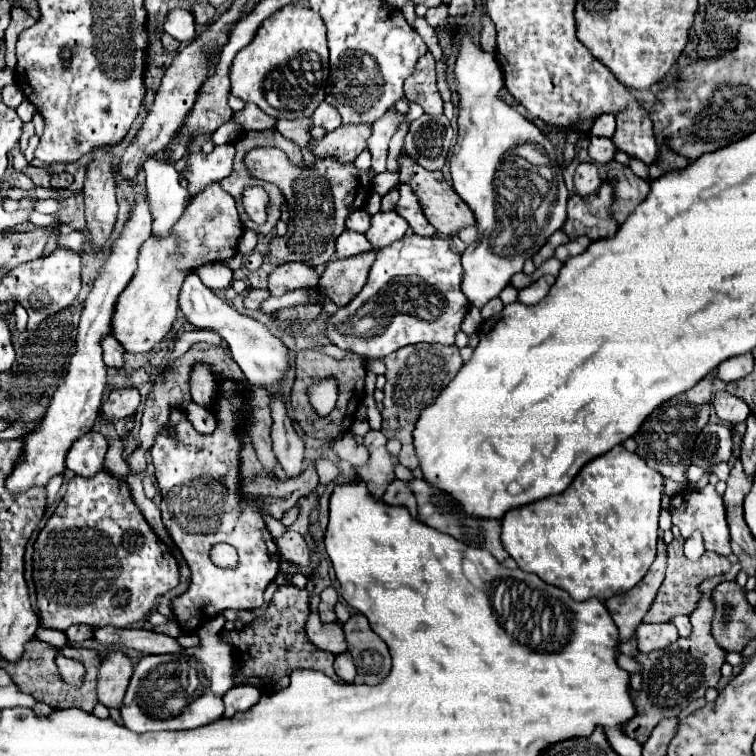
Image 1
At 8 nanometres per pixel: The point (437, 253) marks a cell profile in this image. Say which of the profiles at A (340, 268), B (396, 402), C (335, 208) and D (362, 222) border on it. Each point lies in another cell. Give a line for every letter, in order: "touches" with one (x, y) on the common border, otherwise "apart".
A: touches (364, 284)
B: touches (419, 343)
C: apart
D: apart

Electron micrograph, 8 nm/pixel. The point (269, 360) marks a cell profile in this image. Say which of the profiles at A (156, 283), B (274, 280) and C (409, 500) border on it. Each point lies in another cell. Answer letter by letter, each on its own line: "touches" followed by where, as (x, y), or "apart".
A: touches (181, 287)
B: apart
C: apart

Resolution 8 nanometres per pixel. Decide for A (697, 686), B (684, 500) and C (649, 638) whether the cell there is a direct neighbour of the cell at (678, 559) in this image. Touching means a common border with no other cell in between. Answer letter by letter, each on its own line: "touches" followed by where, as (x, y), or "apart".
A: touches (704, 580)
B: touches (716, 553)
C: touches (656, 622)

